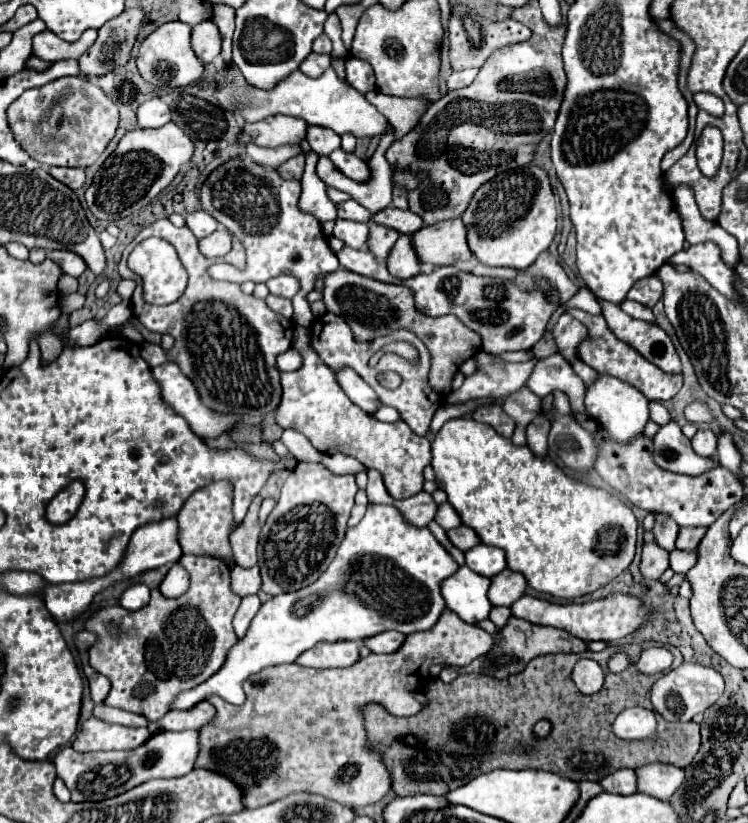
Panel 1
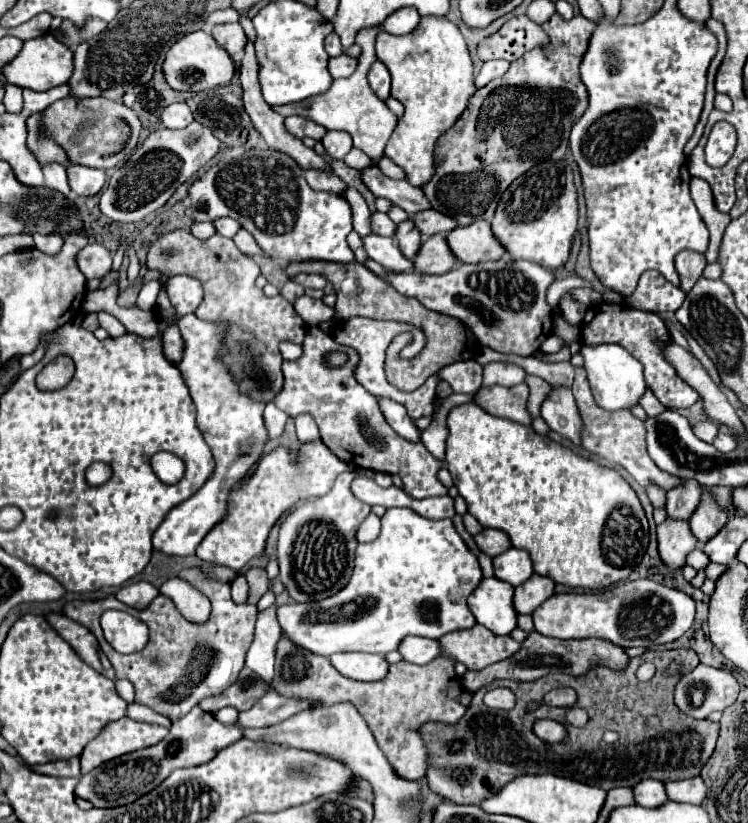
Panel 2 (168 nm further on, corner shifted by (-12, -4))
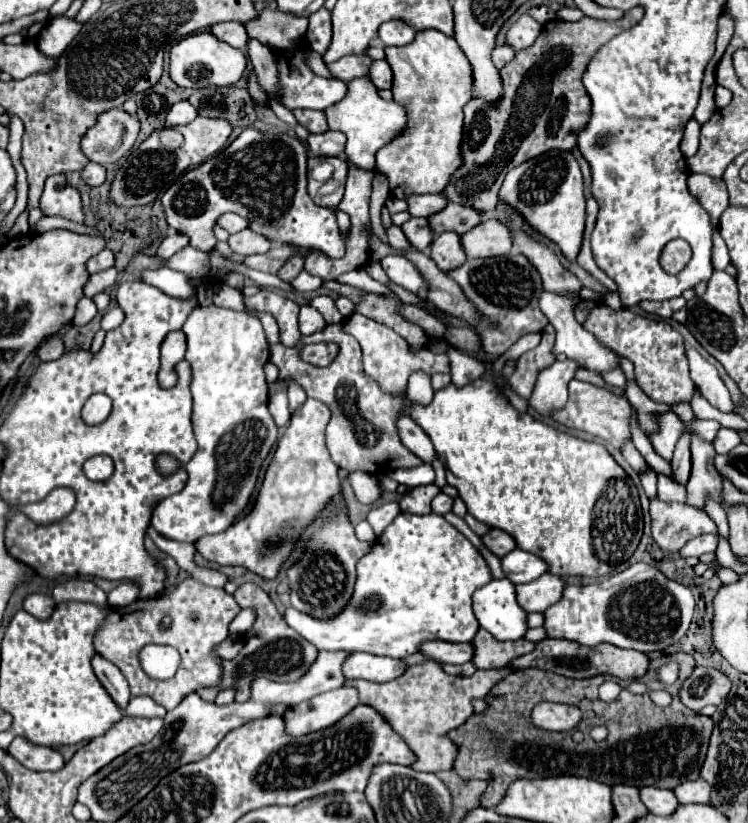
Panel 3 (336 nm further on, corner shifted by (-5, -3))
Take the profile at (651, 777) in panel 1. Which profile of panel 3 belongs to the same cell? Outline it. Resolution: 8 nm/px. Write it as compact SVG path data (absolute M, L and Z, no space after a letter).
M702 779L686 781L674 789L674 795L680 803L708 803L710 799L710 785Z

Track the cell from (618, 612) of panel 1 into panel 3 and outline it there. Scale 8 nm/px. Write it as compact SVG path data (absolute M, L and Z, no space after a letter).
M636 563L622 573L616 573L614 581L608 579L586 587L566 587L562 599L544 611L542 627L548 637L568 639L586 647L612 643L622 649L646 653L662 651L668 645L678 643L690 625L692 611L694 597L688 587L664 577L652 565Z

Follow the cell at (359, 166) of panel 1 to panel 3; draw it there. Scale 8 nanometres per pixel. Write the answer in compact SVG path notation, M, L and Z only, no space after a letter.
M408 195L408 213L412 217L430 217L432 213L446 207L446 199L442 195Z

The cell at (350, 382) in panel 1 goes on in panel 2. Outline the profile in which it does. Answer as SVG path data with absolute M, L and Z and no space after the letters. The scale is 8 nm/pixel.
M377 398L377 400L379 400L379 406L381 406L385 418L389 418L389 426L397 434L401 434L403 438L409 438L413 442L421 442L421 430L415 426L415 422L409 418L407 410L401 404L397 404L389 398Z

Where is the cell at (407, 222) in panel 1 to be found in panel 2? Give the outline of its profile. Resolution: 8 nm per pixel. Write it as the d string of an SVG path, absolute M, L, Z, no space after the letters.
M437 210L419 212L419 214L411 216L411 220L417 224L419 232L421 232L425 238L429 238L429 236L433 236L433 234L439 234L439 232L447 234L447 232L451 232L451 230L457 228L457 222L453 222L453 218L437 212Z

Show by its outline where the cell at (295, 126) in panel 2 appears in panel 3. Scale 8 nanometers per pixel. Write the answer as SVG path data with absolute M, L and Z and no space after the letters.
M294 109L294 117L298 119L300 125L304 125L310 133L324 133L328 131L326 117L322 111L310 111L310 109Z

